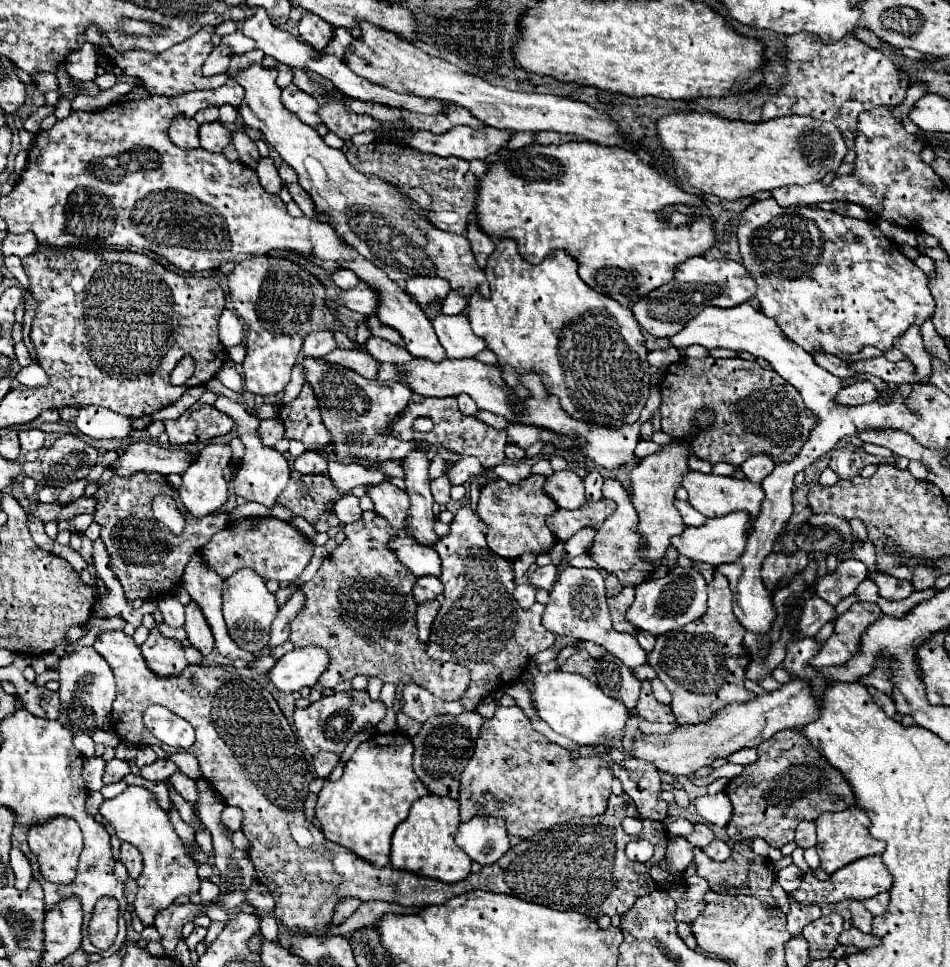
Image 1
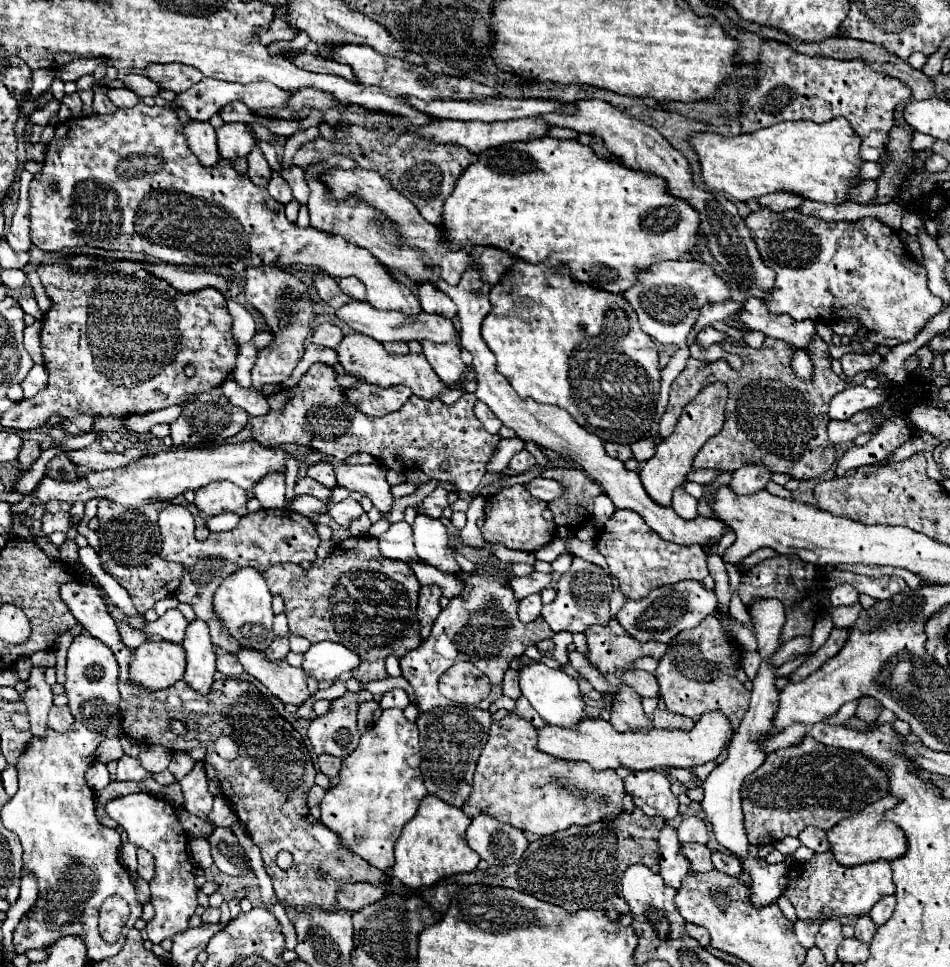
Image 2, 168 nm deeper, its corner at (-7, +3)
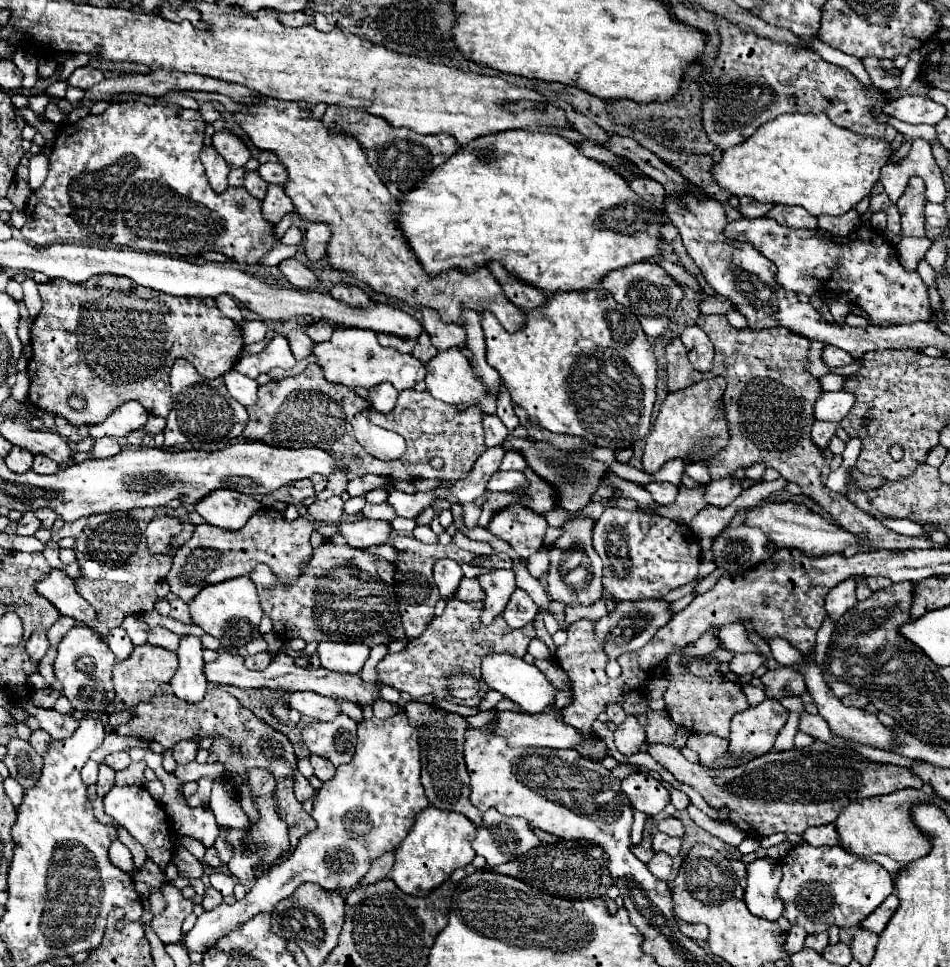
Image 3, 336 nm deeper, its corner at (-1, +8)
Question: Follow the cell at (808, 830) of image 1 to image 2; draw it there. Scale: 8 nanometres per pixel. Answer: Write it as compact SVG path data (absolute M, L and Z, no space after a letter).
M810 826L798 838L800 838L800 842L804 846L808 846L814 852L826 852L826 850L830 850L830 844L828 844L828 838L826 838L826 830Z

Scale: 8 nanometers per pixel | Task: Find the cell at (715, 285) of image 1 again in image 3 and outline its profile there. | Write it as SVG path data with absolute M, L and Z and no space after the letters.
M650 261L634 263L630 267L612 271L602 281L602 287L606 291L610 291L618 303L622 303L634 311L634 315L638 317L638 321L648 337L660 337L662 331L668 329L668 325L676 313L676 307L678 307L680 299L684 297L682 287L658 263L650 263Z

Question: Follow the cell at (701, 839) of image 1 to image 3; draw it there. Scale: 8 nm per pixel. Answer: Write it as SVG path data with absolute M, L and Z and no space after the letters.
M664 817L660 823L658 823L658 831L670 835L670 837L684 837L686 833L686 827L682 821L678 821L676 817Z

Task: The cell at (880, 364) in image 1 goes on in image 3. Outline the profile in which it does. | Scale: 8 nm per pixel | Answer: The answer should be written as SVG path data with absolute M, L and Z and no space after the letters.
M824 347L824 355L822 355L824 363L832 369L838 369L838 367L846 367L846 365L852 365L856 359L848 353L848 351L842 351L838 347Z

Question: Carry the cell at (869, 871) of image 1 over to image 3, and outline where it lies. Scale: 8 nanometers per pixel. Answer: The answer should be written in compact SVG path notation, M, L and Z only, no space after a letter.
M800 845L788 851L780 861L782 881L778 895L784 901L784 917L792 925L804 927L808 933L826 931L828 925L852 927L870 915L890 893L894 893L892 875L874 861L858 859L842 847Z

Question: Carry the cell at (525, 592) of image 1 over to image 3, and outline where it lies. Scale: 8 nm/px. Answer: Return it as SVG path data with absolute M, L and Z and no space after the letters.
M522 589L514 591L514 595L510 597L510 603L506 605L506 609L504 609L504 613L502 613L502 617L506 619L506 623L510 623L510 627L514 627L514 629L520 629L520 627L524 627L526 623L534 621L536 615L538 615L536 603L534 603L532 597L530 597L526 591L522 591Z

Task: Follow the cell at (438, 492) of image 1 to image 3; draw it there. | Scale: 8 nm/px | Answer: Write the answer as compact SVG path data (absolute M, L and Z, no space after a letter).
M390 489L388 503L396 509L398 517L416 519L424 509L428 509L436 499L434 491L416 491L416 493L402 493L398 489Z

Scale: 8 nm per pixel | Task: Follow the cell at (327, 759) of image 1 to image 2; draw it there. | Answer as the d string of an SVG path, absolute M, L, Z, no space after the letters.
M328 754L318 756L318 770L322 774L326 774L328 778L334 778L340 772L340 764L342 764L342 760L336 756L328 756Z

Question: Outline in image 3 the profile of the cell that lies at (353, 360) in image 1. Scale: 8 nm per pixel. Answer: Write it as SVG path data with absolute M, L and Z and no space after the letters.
M300 329L298 331L290 331L286 337L290 341L290 349L292 349L296 361L302 361L302 359L306 359L306 357L312 355L314 343L308 339L308 335L304 331L300 331Z

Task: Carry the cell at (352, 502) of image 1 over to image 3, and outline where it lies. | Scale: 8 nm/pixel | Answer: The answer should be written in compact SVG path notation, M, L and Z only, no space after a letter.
M330 497L328 501L314 501L308 507L308 515L322 523L340 523L344 517L344 501L340 497Z

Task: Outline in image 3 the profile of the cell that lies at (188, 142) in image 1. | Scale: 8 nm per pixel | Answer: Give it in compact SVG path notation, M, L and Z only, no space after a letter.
M204 145L202 151L200 151L200 159L204 163L204 169L206 169L206 175L210 179L210 185L214 191L222 193L226 187L228 187L228 171L230 167L226 165L226 161L222 159L222 155L218 155L218 151L212 147L212 145Z

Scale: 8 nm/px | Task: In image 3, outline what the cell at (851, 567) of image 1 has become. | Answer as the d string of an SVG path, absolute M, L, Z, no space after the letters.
M846 579L842 583L838 583L836 587L832 587L826 595L826 611L832 619L840 619L850 607L854 607L856 603L856 581L854 579Z

